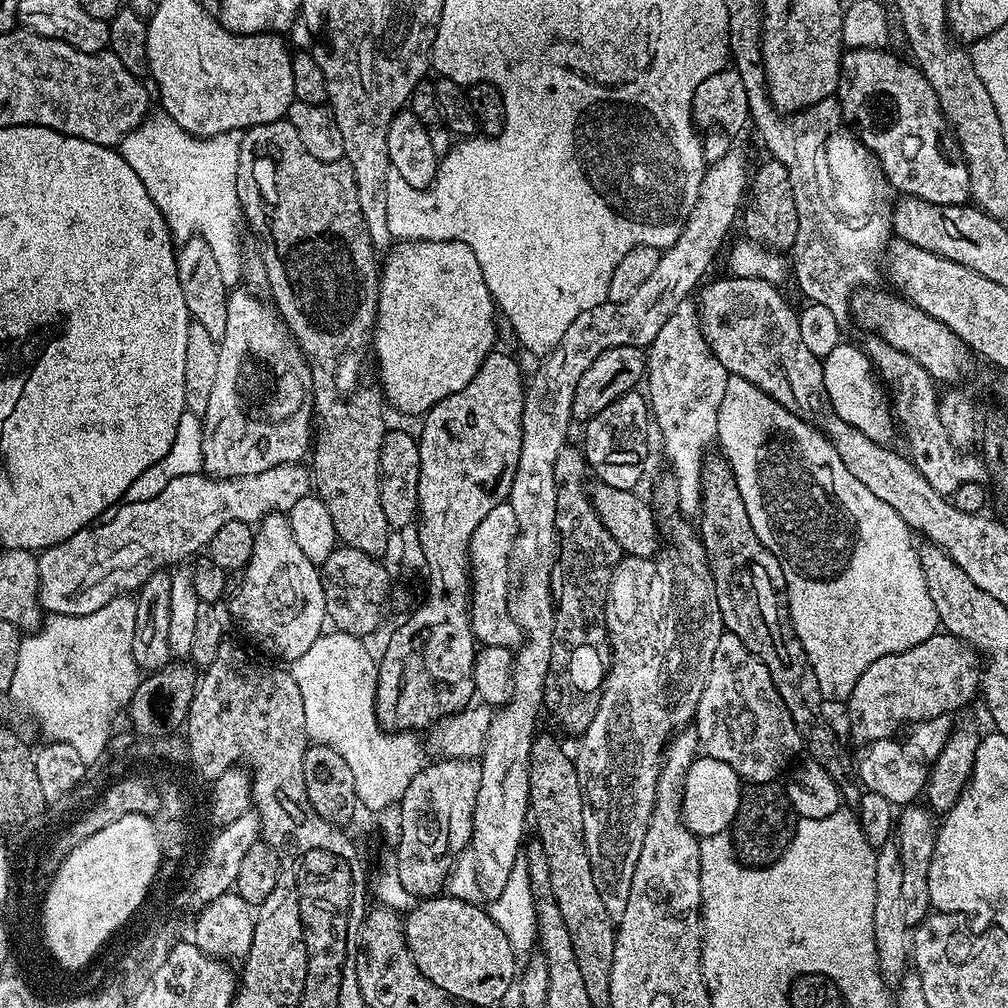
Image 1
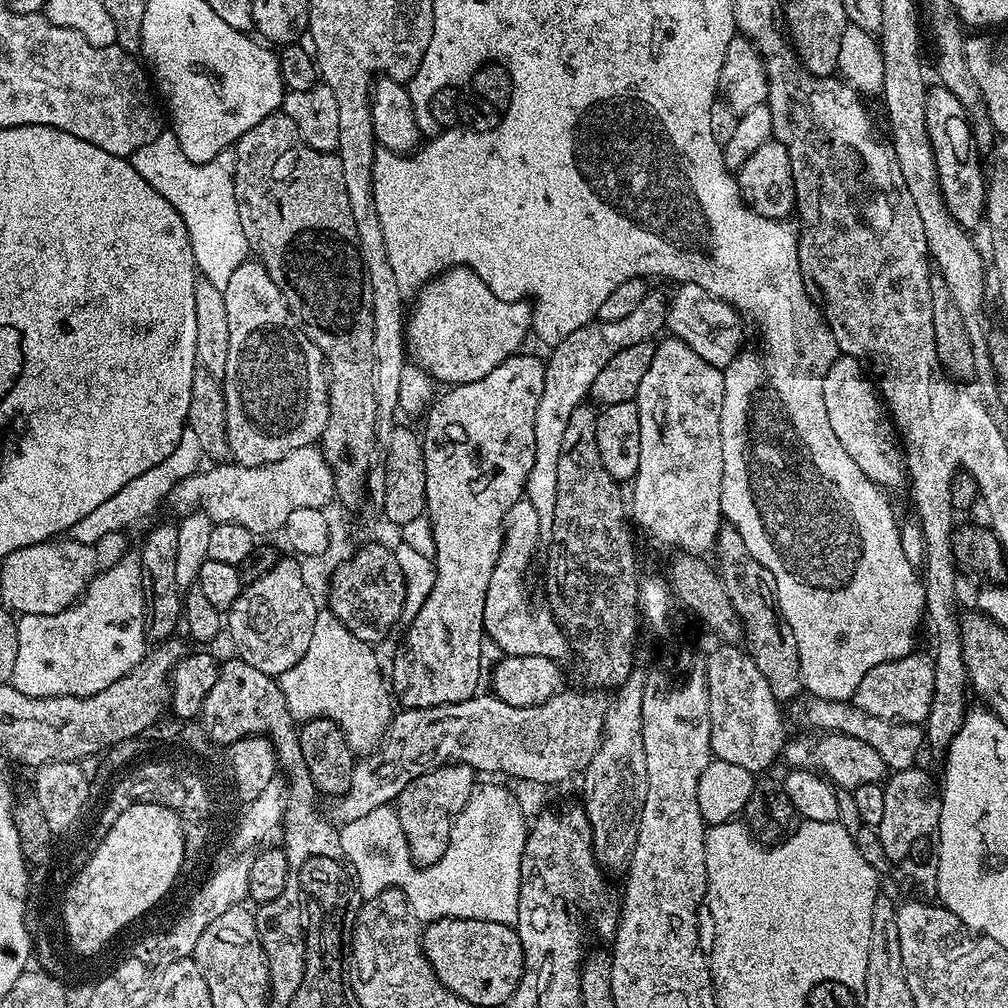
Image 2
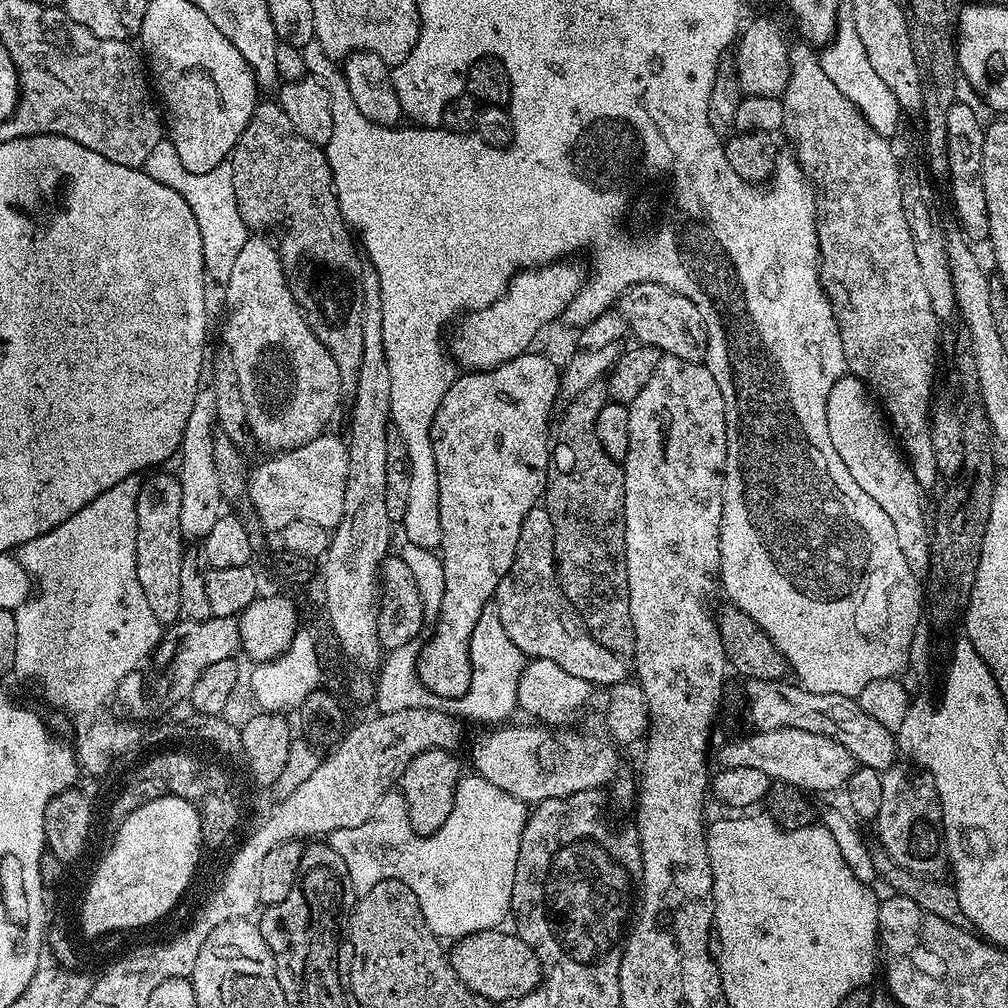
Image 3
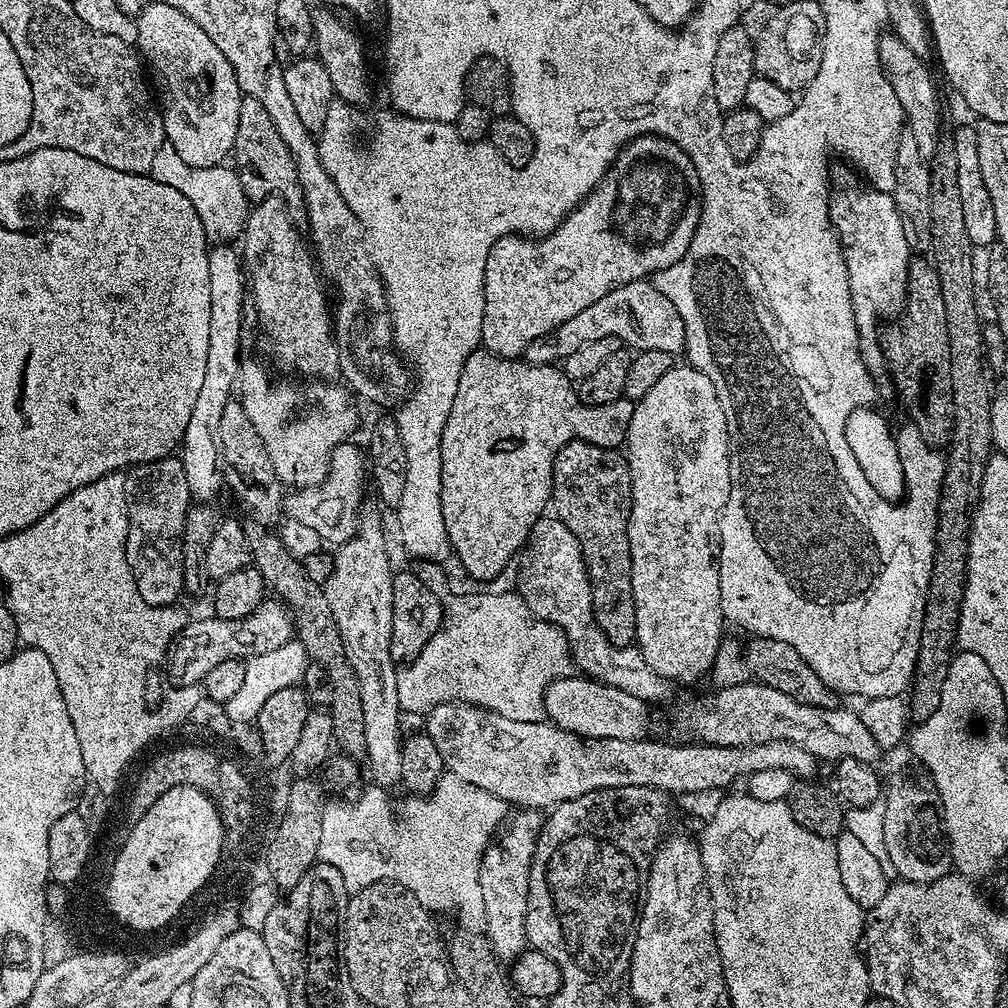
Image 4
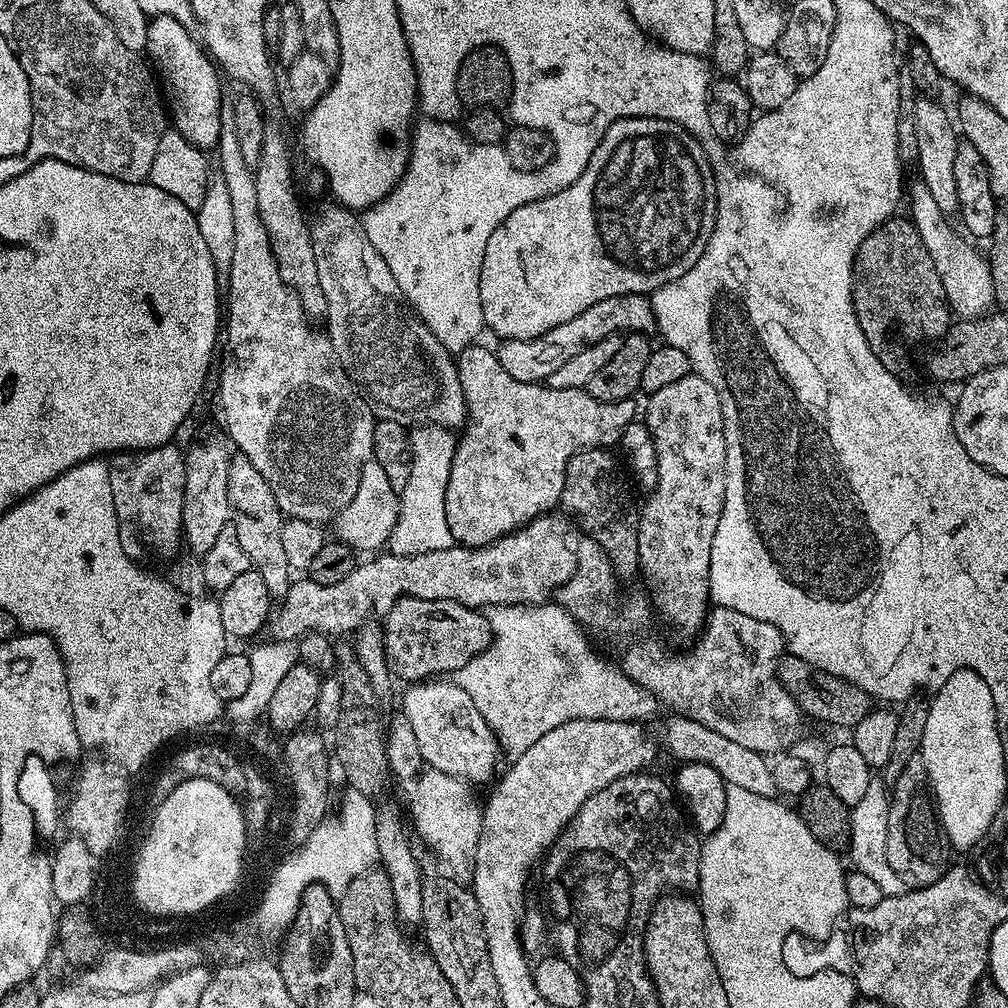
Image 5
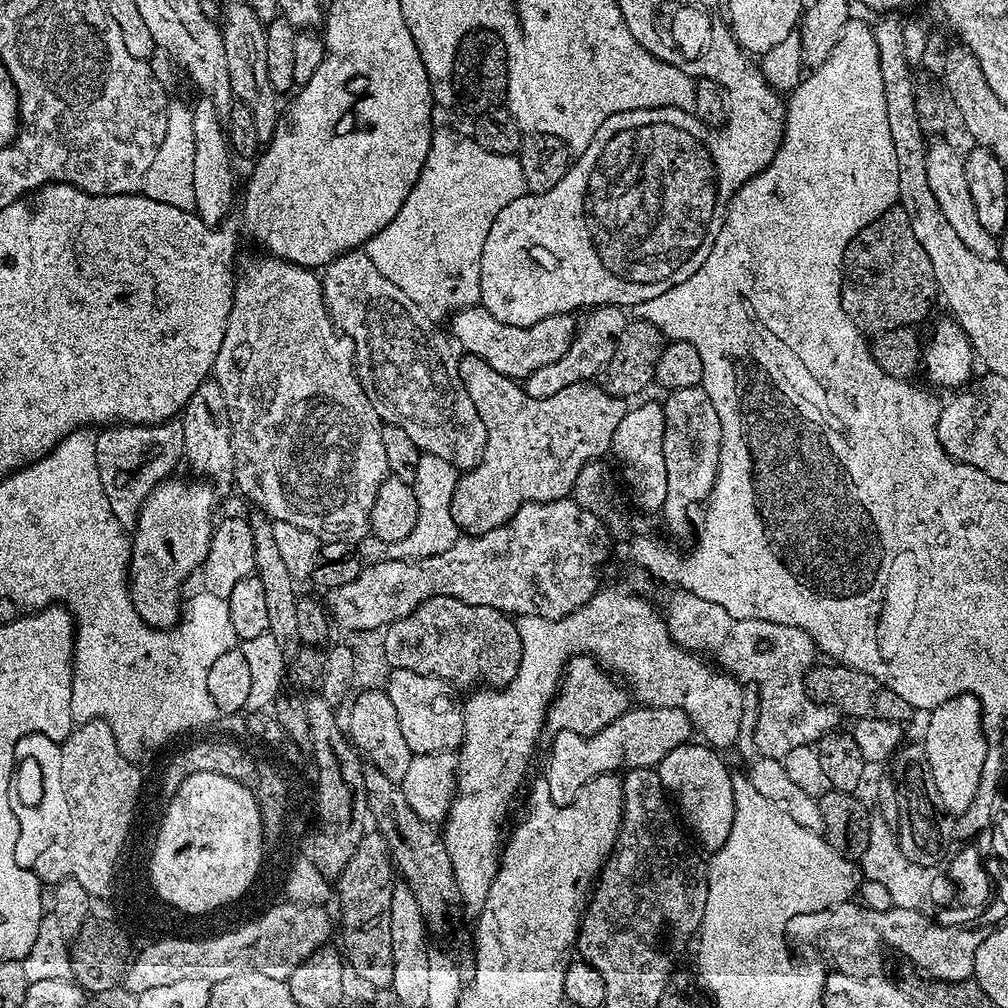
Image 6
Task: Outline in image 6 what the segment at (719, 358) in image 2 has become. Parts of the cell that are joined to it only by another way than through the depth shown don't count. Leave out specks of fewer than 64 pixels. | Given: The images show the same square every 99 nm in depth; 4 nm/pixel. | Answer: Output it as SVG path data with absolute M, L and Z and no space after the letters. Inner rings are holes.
M483 306L462 308L451 317L452 332L450 336L457 345L464 347L469 356L482 358L486 366L494 366L498 374L522 382L534 370L542 366L550 366L566 354L576 337L577 317L570 312L554 314L550 318L542 318L542 322L534 322L534 326L506 326L506 322L498 322Z

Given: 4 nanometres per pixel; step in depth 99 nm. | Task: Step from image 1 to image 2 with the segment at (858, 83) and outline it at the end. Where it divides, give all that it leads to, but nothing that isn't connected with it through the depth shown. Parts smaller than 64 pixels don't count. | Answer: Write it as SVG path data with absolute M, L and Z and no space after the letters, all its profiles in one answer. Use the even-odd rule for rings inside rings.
M936 86L928 93L928 109L924 111L926 130L930 138L930 146L934 150L936 170L940 179L940 190L950 214L954 214L954 222L958 222L965 230L973 230L985 223L986 205L988 202L988 186L986 183L985 165L980 165L981 149L972 134L972 125L968 112L943 86Z

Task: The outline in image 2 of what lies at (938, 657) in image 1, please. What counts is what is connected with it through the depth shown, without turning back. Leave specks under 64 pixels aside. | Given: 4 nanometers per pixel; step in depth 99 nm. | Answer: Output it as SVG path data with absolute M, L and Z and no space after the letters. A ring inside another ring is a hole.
M909 654L897 660L882 662L882 666L874 666L874 670L870 670L870 674L858 682L854 697L856 707L871 716L906 724L926 721L934 696L934 666L931 655L916 655Z

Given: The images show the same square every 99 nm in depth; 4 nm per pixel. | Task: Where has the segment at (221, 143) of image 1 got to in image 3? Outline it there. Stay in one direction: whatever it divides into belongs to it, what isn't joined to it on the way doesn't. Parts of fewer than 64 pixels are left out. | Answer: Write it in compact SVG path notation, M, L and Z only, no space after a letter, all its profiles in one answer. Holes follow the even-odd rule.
M165 138L154 146L154 150L150 150L150 158L146 158L142 167L150 178L154 178L154 182L162 182L162 186L170 186L170 190L178 190L178 194L186 198L186 206L190 206L190 210L194 210L194 218L198 218L207 279L217 280L220 286L227 284L238 253L242 246L246 246L250 235L250 229L242 222L242 214L238 214L231 163L220 164L206 174L194 174L182 166L178 150L174 150L171 140Z

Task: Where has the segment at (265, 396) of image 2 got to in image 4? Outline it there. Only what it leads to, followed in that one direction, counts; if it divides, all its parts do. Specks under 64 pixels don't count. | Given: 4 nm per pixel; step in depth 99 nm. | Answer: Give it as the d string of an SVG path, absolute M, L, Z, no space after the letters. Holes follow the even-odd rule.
M275 194L259 201L248 213L248 221L245 222L242 233L242 263L250 304L251 307L252 304L256 307L256 316L260 319L261 330L264 331L264 348L278 367L285 368L288 371L285 373L288 374L301 372L301 377L304 378L336 378L340 376L340 351L334 335L334 316L330 311L330 300L329 297L328 300L324 297L325 285L322 283L317 261L309 245L308 248L304 245L291 215L293 213L284 197Z

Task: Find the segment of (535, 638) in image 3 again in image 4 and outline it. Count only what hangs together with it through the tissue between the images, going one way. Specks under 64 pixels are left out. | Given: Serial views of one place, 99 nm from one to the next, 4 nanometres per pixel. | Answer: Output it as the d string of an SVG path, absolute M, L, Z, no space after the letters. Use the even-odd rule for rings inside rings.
M545 514L534 522L527 544L518 553L519 564L520 596L536 619L550 622L562 630L568 639L572 663L583 675L600 684L626 690L626 694L634 694L634 698L649 706L654 706L658 700L671 698L673 685L646 666L646 658L642 658L639 648L615 645L606 634L602 634L602 626L598 626L594 618L592 591L580 547L559 516Z

